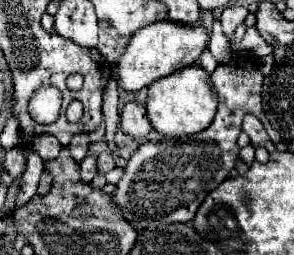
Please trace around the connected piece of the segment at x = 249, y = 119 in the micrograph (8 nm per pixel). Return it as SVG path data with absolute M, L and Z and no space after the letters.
M246 114L246 116L244 116L244 126L242 126L242 130L244 130L244 132L262 132L262 134L266 134L264 126L260 124L260 120L258 120L256 116L252 116L252 114Z

